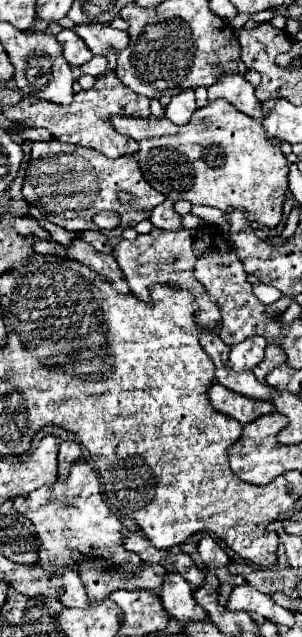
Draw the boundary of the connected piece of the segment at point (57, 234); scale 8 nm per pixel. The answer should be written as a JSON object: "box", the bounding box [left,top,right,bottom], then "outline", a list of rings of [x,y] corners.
{"box":[29,206,77,244],"outline":[[[31,206],[29,208],[29,214],[51,234],[51,238],[55,240],[55,242],[59,242],[59,244],[69,244],[71,240],[75,240],[77,238],[77,234],[75,232],[67,232],[67,230],[63,230],[63,228],[59,228],[59,226],[55,226],[55,224],[51,224],[35,206]]]}

